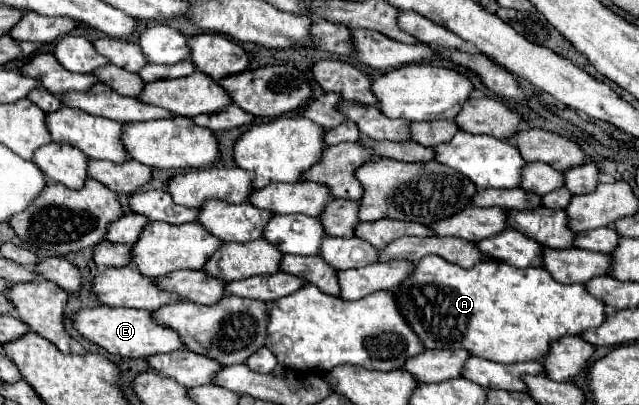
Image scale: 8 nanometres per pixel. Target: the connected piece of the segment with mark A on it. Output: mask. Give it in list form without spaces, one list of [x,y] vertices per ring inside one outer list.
[[[427,255],[415,263],[413,273],[393,289],[399,313],[411,325],[425,349],[465,349],[471,357],[495,363],[521,363],[539,361],[549,349],[549,343],[565,337],[579,335],[585,329],[595,329],[605,319],[605,305],[595,299],[583,285],[557,283],[545,269],[527,267],[517,269],[501,261],[479,261],[471,269],[451,265],[441,257]]]

